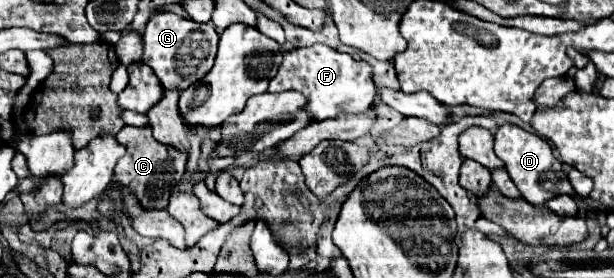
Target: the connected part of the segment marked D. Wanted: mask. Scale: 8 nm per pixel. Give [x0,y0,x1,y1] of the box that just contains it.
[495,125,575,207]

